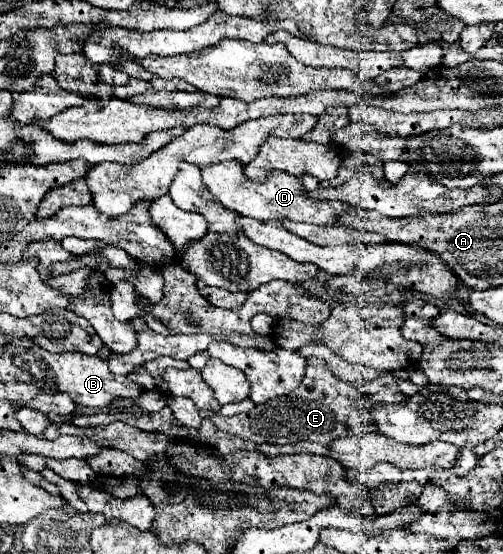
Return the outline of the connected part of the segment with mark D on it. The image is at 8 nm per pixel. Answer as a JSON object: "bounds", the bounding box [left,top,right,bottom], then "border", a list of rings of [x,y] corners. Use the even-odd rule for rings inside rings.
{"bounds":[201,160,351,226],"border":[[[225,160],[211,166],[201,166],[201,176],[205,188],[211,192],[213,200],[219,202],[223,208],[237,212],[241,216],[249,216],[255,220],[281,220],[291,218],[299,222],[311,222],[311,224],[325,224],[331,226],[337,222],[337,216],[347,212],[351,206],[337,202],[337,200],[313,200],[305,194],[305,186],[297,176],[291,176],[287,172],[267,172],[265,182],[257,182],[245,176],[245,166],[237,160]]]}

